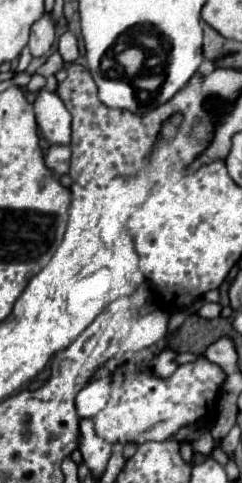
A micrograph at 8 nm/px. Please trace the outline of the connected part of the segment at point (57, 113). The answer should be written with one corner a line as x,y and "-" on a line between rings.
41,89
33,103
37,125
49,143
69,145
71,139
71,113
65,109
57,93

